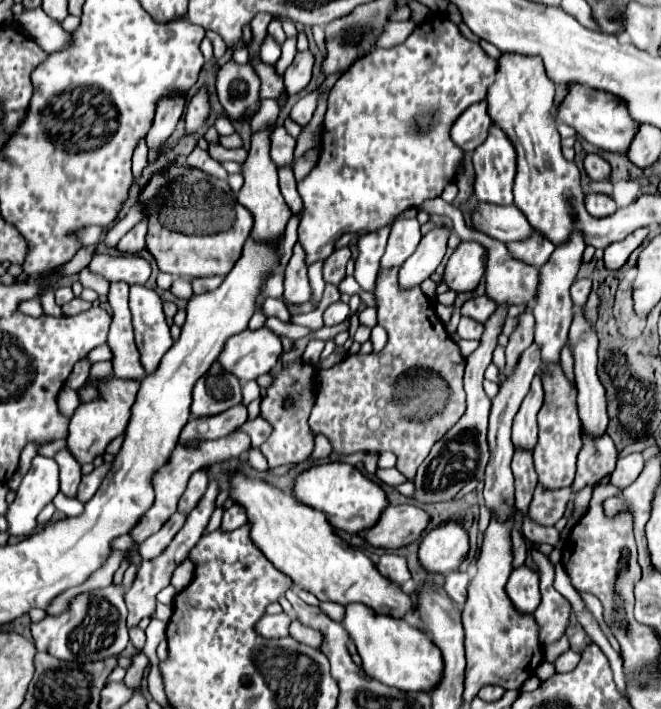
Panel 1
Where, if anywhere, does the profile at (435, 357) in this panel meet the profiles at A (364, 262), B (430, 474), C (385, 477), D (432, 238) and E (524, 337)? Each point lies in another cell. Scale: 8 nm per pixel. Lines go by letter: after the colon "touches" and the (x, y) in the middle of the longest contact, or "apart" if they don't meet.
A: touches (375, 280)
B: touches (454, 424)
C: touches (402, 473)
D: touches (404, 287)
E: apart

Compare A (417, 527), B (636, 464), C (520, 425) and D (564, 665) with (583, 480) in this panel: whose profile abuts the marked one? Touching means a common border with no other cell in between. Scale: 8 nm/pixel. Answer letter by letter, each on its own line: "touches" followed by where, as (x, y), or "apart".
A: apart
B: touches (614, 467)
C: apart
D: apart

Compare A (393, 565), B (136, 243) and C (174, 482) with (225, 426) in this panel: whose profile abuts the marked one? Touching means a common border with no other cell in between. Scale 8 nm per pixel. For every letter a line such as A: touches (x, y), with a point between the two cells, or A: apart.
A: apart
B: apart
C: touches (219, 438)

